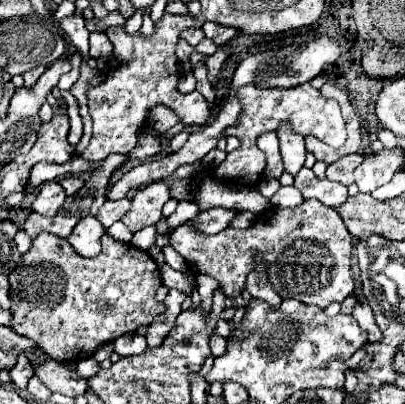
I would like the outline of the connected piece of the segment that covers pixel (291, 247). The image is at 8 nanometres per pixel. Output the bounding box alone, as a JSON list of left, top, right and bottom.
[172,200,354,308]

